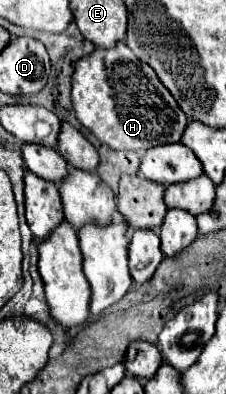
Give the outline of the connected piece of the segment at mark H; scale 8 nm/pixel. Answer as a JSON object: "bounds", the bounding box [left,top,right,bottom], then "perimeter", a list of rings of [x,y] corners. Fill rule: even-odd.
{"bounds":[71,41,187,151],"perimeter":[[[117,41],[117,45],[111,49],[97,47],[93,53],[81,57],[75,63],[75,71],[71,75],[71,97],[73,97],[73,109],[77,113],[77,119],[101,143],[107,143],[111,149],[147,151],[157,145],[177,143],[187,125],[185,113],[181,111],[181,107],[177,105],[169,89],[159,81],[157,73],[147,63],[139,61],[123,41]]]}

